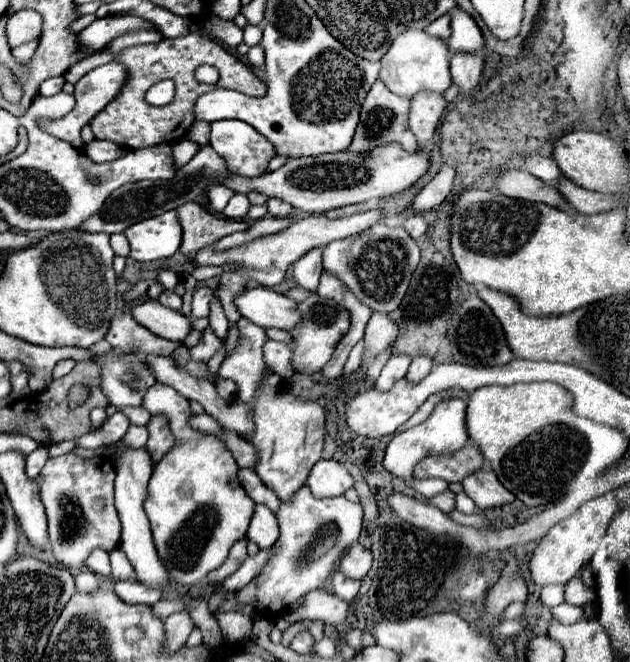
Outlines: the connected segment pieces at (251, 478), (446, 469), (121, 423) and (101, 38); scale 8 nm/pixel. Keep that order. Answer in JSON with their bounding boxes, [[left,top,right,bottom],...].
[[238,469,280,513],[414,445,484,483],[75,413,130,449],[78,15,154,53]]

